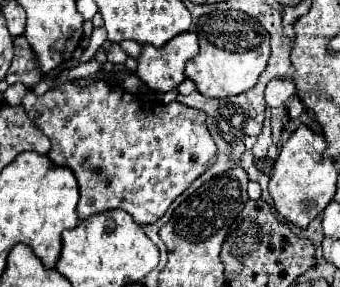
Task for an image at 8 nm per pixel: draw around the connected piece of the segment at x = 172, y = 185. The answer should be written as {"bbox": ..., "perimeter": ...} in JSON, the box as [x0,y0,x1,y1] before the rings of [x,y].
{"bbox":[21,80,215,224],"perimeter":[[[69,80],[59,88],[45,92],[43,96],[27,92],[21,104],[25,106],[25,112],[35,122],[35,126],[49,136],[53,146],[47,156],[55,164],[73,170],[81,190],[81,200],[77,204],[77,214],[81,220],[105,210],[121,208],[129,212],[137,224],[153,224],[167,212],[171,202],[209,168],[215,158],[215,142],[205,124],[207,116],[201,110],[183,106],[179,102],[148,102],[151,105],[147,108],[133,94],[123,94],[121,90],[115,92],[103,80],[89,84]]]}

